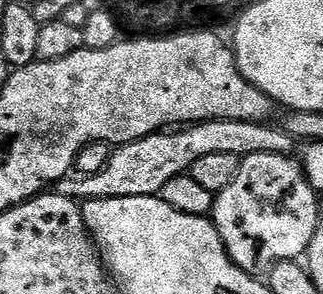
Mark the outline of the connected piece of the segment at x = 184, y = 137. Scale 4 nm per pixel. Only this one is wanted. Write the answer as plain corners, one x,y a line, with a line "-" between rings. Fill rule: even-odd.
234,119
197,121
175,131
157,131
149,137
139,137
128,145
113,148
109,161
96,174
77,176
77,181
65,179
55,182
54,189
55,192
73,199
154,197
162,191
162,187
166,187
166,183
170,183
170,179
185,176
191,170
192,164
202,159
202,155
226,151
228,155
243,159
255,153
291,154
295,145
298,145
297,138
292,137
283,127
275,129
272,123

